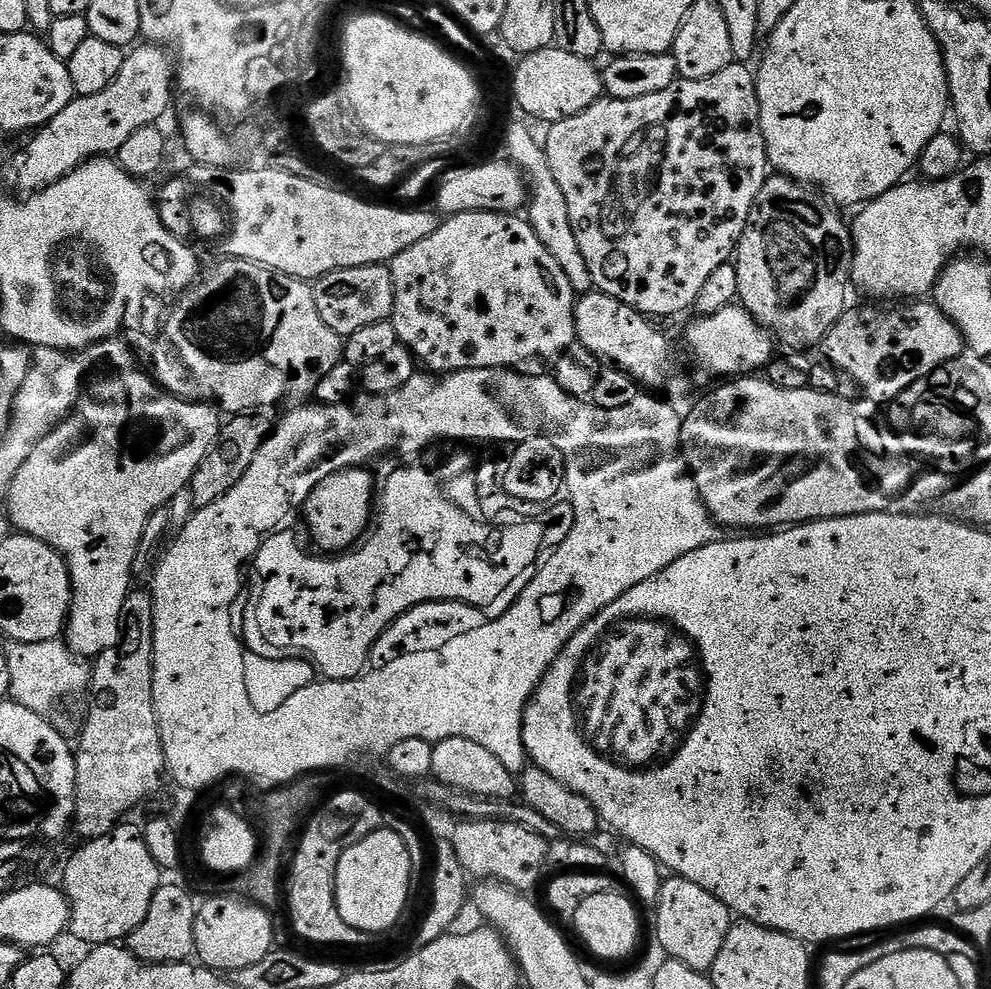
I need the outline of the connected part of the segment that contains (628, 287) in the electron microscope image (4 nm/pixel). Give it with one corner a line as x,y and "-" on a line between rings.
734,62
726,66
726,70
718,70
718,74
710,74
710,78
677,78
670,86
666,86
666,90
658,90
658,94
646,94
646,98
601,98
586,106
586,110
547,125
548,137
543,137
542,143
546,158
550,162
550,174
554,174
554,182
558,182
558,190
562,190
566,198
566,206
570,209
570,226
574,226
574,238
578,238
582,258
586,258
586,266
590,266
590,278
595,291
610,294
610,298
626,302
626,306
649,318
676,316
687,308
691,309
702,285
710,279
710,274
714,274
718,266
733,259
736,244
746,230
750,210
762,186
770,179
768,151
762,134
760,103
756,93
756,73
748,67
747,63

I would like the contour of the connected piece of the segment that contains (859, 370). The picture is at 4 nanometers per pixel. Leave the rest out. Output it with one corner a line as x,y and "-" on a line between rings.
908,302
905,308
892,308
883,312
880,308
852,308
849,307
840,315
838,322
834,322
824,340
822,351
825,352
827,363
839,373
841,377
856,387
855,395
862,400
870,400
881,406
895,401
911,384
918,382
923,376
928,376
936,368
941,368
946,362
957,360
965,355
966,345
964,335
938,310
934,302

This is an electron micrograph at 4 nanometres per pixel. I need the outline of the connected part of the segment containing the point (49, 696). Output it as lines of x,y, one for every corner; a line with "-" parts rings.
57,638
50,642
37,644
7,645
8,665
10,666
10,690
8,695
11,703
26,706
26,710
34,710
34,714
45,718
51,717
52,711
63,700
76,696
89,687
92,678
92,664
87,659
77,658
70,651
63,639

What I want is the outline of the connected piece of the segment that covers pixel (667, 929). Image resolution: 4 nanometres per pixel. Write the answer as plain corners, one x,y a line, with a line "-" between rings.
677,875
665,879
654,911
656,940
664,947
663,955
669,960
677,960
690,966
690,970
711,973
714,958
718,958
722,942
726,942
726,934
730,934
732,929
733,912
718,898
714,898
714,894
702,890
702,886

